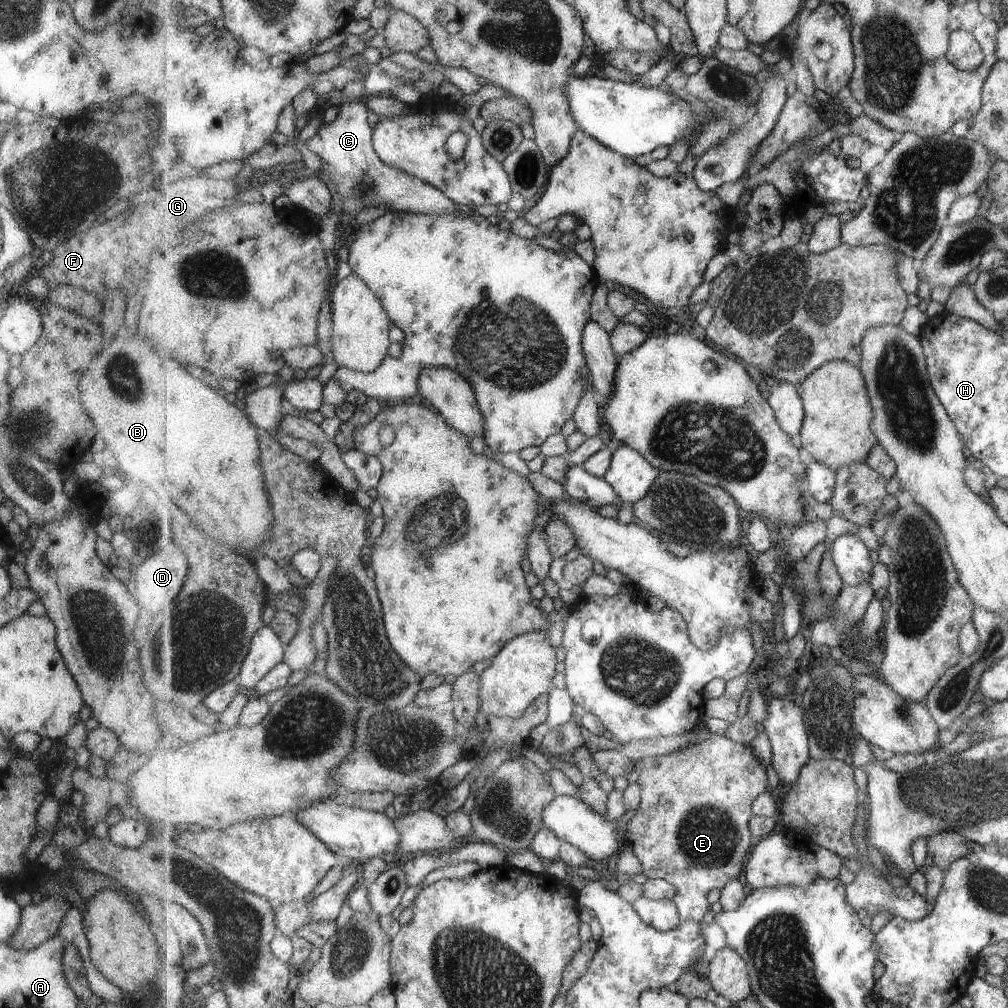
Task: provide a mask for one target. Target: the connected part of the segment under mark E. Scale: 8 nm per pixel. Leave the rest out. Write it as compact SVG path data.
M707 732L707 739L699 741L698 743L691 743L688 747L683 747L681 750L664 754L663 756L647 757L636 761L636 770L639 774L638 783L641 785L642 801L639 808L636 810L635 816L628 823L629 840L633 842L633 853L643 866L643 874L649 879L665 879L672 885L676 886L678 894L672 901L677 906L682 922L697 921L703 922L706 917L706 912L709 911L709 892L719 888L721 891L727 883L733 879L739 878L743 874L743 864L745 858L750 856L752 847L755 845L756 840L750 829L750 820L754 814L754 802L762 795L767 788L769 788L769 780L767 780L767 772L765 772L764 764L759 760L758 756L754 753L751 745L744 745L743 743L734 741L727 735L719 735Z

